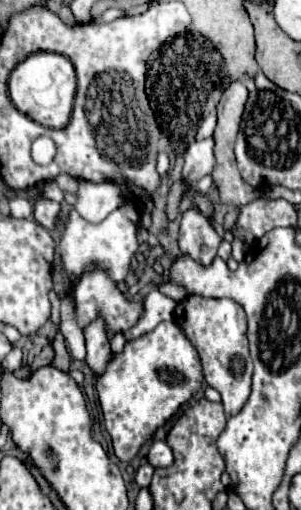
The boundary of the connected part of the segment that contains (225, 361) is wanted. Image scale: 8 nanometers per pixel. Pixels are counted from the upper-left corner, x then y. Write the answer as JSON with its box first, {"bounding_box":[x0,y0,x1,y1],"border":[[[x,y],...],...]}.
{"bounding_box":[173,295,253,415],"border":[[[191,295],[177,305],[173,317],[175,323],[181,327],[181,331],[185,333],[185,337],[197,349],[207,385],[211,385],[221,393],[225,413],[235,415],[245,405],[251,393],[251,373],[253,373],[249,341],[247,341],[245,309],[241,309],[237,301],[205,299],[199,295]]]}

